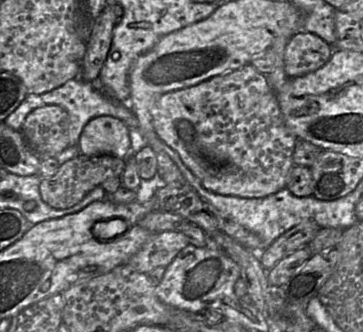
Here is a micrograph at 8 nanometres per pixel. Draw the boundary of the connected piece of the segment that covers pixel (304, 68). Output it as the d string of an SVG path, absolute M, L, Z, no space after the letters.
M300 30L286 45L285 73L289 78L295 78L316 71L330 59L333 50L333 46L319 36Z

